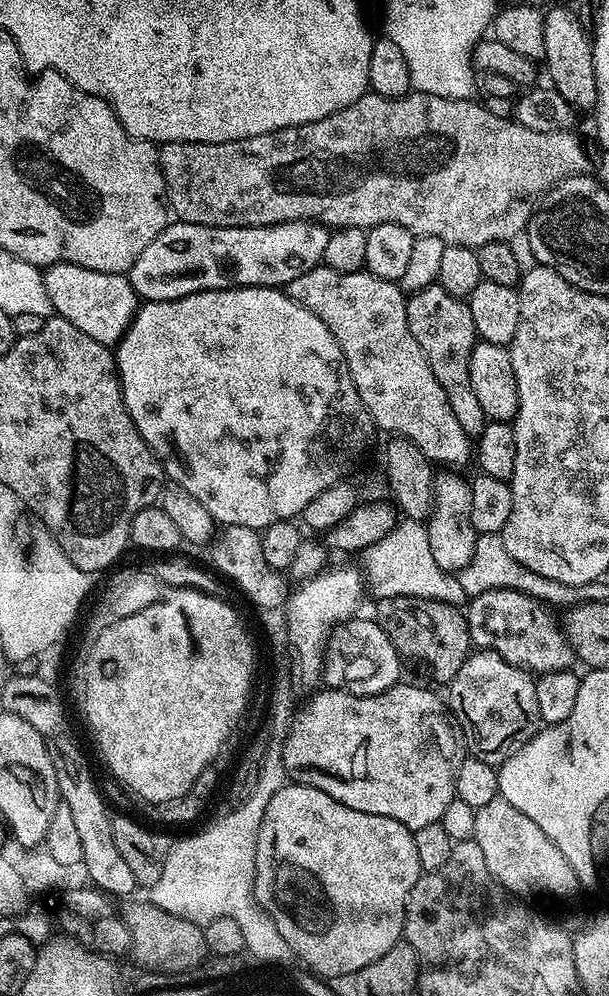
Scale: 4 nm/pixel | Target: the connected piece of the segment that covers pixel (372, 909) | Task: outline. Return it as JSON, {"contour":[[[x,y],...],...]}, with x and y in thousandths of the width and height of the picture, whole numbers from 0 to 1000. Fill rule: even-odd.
{"contour":[[[484,785],[468,786],[466,791],[456,793],[450,801],[443,801],[443,809],[437,809],[437,817],[430,821],[430,829],[424,833],[424,845],[420,846],[420,907],[440,917],[450,930],[456,930],[456,938],[470,942],[481,957],[488,961],[494,960],[502,966],[499,968],[527,981],[571,979],[576,981],[596,974],[608,966],[627,962],[634,954],[658,947],[663,939],[663,914],[670,906],[670,899],[677,891],[690,884],[691,879],[693,872],[683,857],[678,836],[640,821],[627,821],[570,811],[568,808],[555,806],[529,793]]]}

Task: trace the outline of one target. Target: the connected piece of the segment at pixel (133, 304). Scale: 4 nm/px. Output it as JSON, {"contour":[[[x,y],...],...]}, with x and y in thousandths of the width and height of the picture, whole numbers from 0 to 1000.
{"contour":[[[92,263],[87,266],[79,273],[76,271],[71,274],[72,286],[87,312],[163,345],[172,347],[194,345],[205,331],[217,325],[230,306],[228,298],[209,276],[151,272],[141,268],[128,268],[126,265],[103,263]]]}

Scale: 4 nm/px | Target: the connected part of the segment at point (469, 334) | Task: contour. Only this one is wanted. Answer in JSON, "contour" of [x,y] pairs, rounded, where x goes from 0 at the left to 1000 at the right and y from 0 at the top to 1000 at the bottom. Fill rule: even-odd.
{"contour":[[[711,287],[675,294],[668,298],[668,312],[673,335],[685,340],[713,380],[736,397],[737,408],[750,418],[759,432],[768,439],[787,439],[798,419],[791,408],[785,408],[785,400],[778,400],[778,392],[768,387],[768,364],[785,338],[767,304],[757,298],[732,295],[732,291],[721,287]]]}

